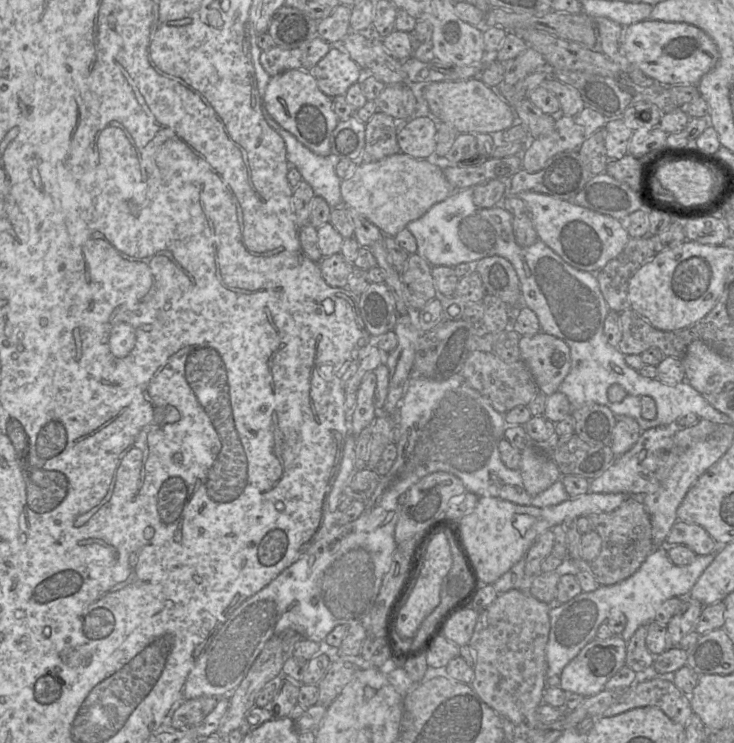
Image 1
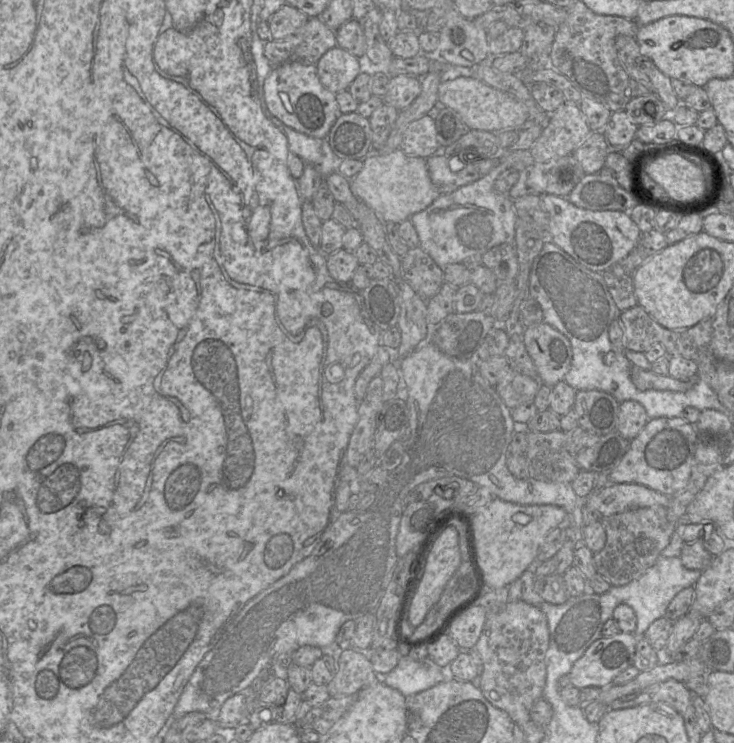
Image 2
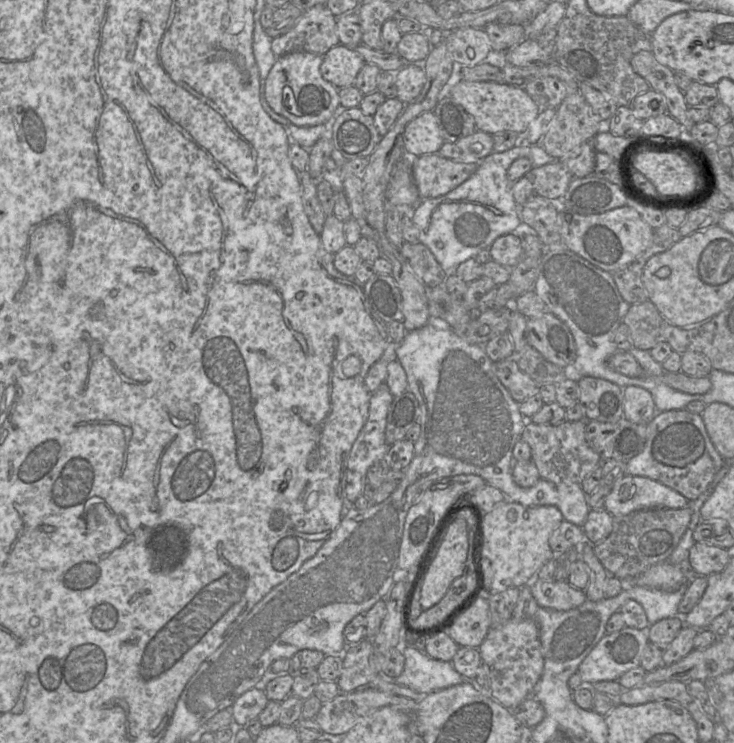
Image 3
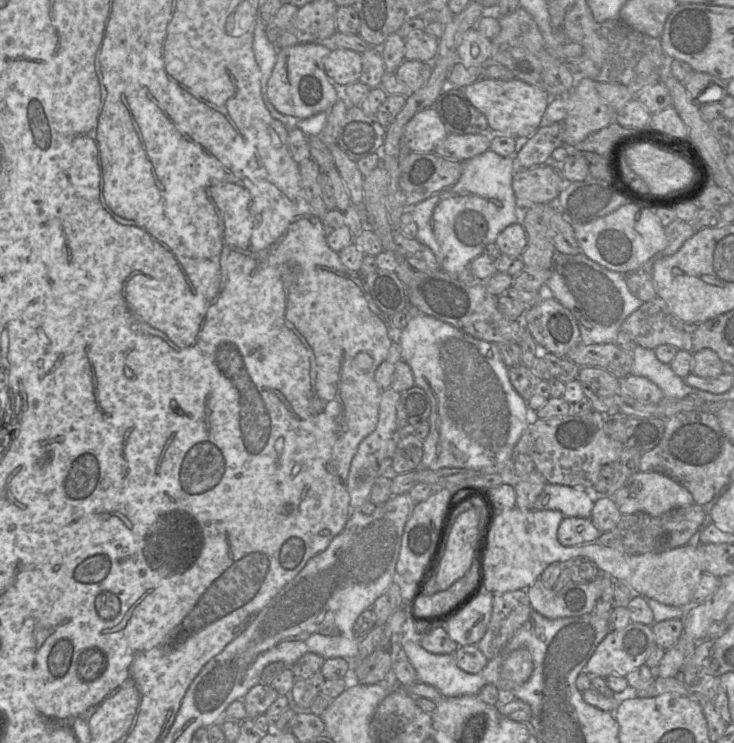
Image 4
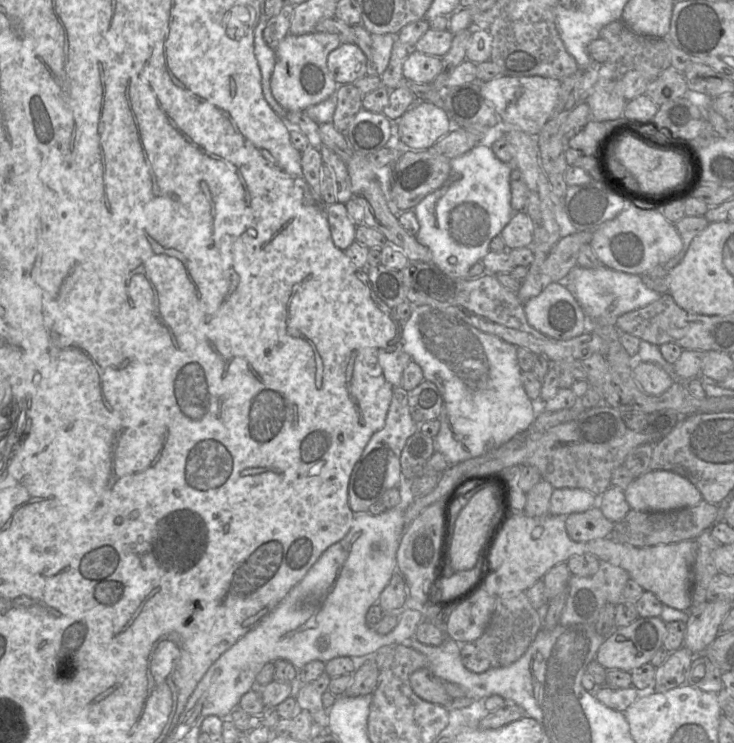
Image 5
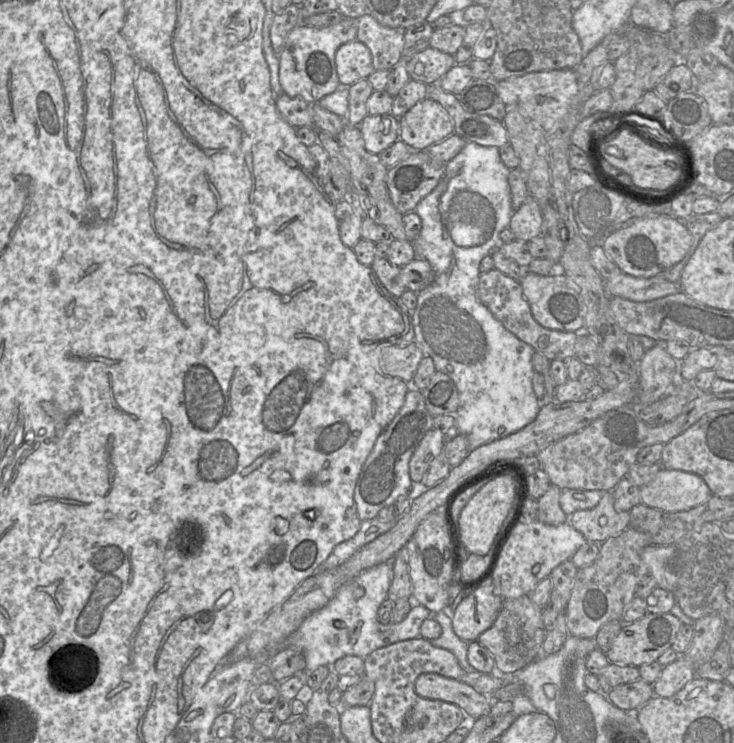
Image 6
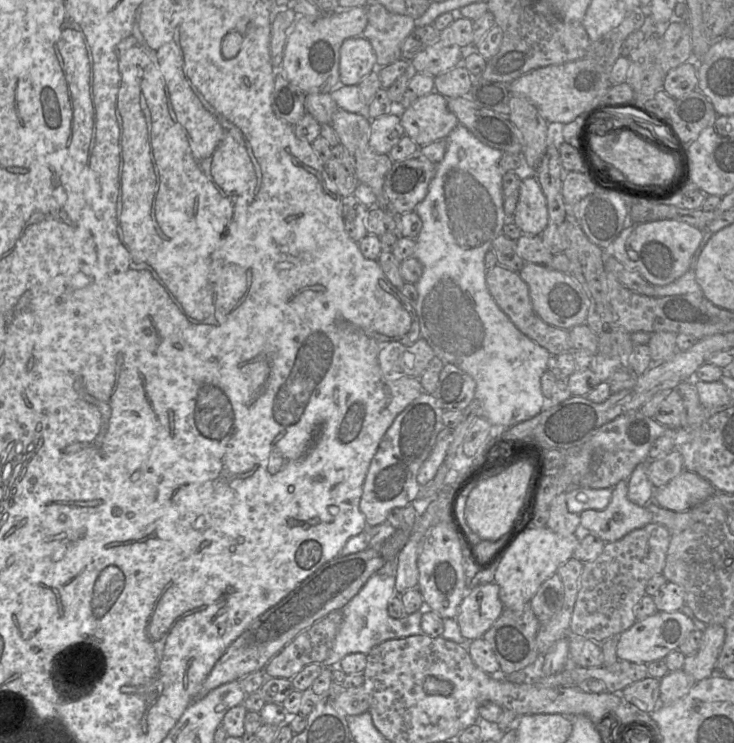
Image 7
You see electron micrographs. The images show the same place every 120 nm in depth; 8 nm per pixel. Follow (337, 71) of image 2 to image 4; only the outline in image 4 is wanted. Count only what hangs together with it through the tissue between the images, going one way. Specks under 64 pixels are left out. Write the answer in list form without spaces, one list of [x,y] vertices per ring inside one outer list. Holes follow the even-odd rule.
[[[346,48],[333,49],[324,58],[324,69],[337,87],[344,88],[359,81],[362,72],[362,54]]]

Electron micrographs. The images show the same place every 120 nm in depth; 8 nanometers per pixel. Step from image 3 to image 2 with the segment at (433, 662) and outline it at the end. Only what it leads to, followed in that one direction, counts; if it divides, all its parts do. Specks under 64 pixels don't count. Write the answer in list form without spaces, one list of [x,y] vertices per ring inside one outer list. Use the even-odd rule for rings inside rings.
[[[428,653],[428,658],[424,662],[417,662],[409,656],[400,657],[397,666],[391,672],[386,675],[378,675],[378,682],[398,690],[405,697],[410,697],[435,686],[445,680],[446,677],[451,676],[447,674],[446,669],[432,663]]]

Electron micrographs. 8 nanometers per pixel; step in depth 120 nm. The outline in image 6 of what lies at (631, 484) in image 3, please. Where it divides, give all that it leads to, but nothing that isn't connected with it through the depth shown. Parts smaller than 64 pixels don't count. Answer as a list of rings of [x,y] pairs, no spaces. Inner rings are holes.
[[[662,468],[648,484],[640,487],[641,503],[665,512],[695,508],[709,500],[712,492],[698,475]]]

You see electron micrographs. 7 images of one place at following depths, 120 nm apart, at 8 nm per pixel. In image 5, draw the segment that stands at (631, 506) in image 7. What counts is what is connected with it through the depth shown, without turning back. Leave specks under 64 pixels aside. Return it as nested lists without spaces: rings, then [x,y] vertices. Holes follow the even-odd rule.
[[[599,507],[567,515],[565,527],[568,536],[576,542],[609,537],[614,523],[608,520]]]

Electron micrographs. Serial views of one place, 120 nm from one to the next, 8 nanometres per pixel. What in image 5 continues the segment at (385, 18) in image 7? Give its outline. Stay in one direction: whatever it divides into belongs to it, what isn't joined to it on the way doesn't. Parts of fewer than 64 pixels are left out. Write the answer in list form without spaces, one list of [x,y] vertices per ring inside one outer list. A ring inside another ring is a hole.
[[[362,24],[353,26],[353,43],[357,44],[367,57],[367,75],[381,76],[388,67],[397,34],[379,34],[368,31]]]

